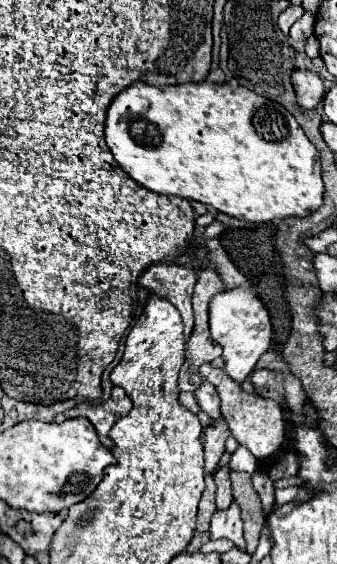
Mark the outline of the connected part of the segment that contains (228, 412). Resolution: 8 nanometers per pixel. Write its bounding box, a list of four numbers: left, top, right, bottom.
[199,363,285,461]

